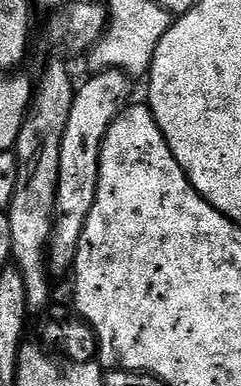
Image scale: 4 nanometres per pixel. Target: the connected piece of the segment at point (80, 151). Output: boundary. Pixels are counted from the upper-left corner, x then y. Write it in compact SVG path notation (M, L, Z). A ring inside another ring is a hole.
M101 71L90 76L87 84L80 86L75 93L73 109L69 109L69 125L65 125L65 137L61 141L61 165L59 184L55 202L55 224L51 230L51 245L47 248L47 262L52 276L58 277L75 266L77 248L89 209L97 193L99 180L99 158L103 148L103 138L113 121L124 107L132 102L132 80L122 71Z

